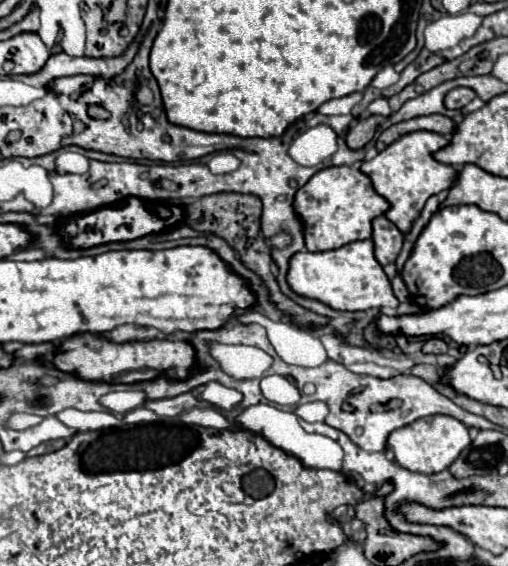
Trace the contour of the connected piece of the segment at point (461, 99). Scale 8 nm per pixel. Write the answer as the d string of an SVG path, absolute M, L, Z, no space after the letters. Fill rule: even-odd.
M457 87L457 89L453 89L451 93L447 93L447 97L445 97L445 107L447 109L461 109L461 107L465 107L469 101L473 101L477 95L475 95L475 91L473 89L469 89L469 87Z

